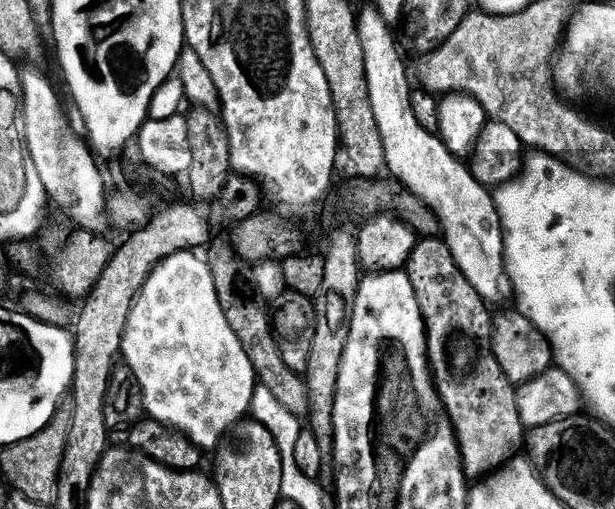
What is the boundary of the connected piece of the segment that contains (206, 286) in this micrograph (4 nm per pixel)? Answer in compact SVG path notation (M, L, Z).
M191 251L166 257L159 261L147 275L147 279L142 289L138 291L134 306L128 315L124 339L122 340L121 356L124 358L124 364L134 372L134 378L140 383L146 404L145 412L153 420L163 421L185 433L191 441L197 443L199 449L213 451L217 449L218 442L226 436L226 432L251 412L256 388L256 374L244 347L240 347L240 339L236 339L236 331L232 331L232 327L228 327L228 319L224 319L224 311L220 311L220 299L216 299L216 283L212 283L209 264L203 258L201 261L198 256L197 252Z

